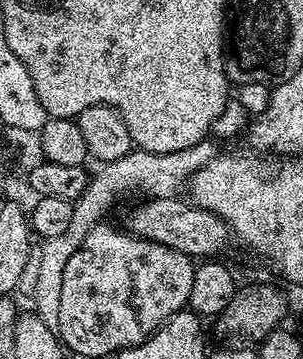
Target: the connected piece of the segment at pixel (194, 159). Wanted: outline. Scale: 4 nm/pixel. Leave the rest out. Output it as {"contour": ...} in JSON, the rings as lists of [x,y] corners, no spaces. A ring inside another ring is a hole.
{"contour":[[[206,138],[204,140],[201,140],[195,146],[187,146],[187,150],[175,150],[171,154],[155,154],[154,152],[142,152],[140,150],[134,150],[132,152],[128,152],[127,155],[125,155],[123,158],[115,158],[115,162],[107,162],[106,164],[101,164],[100,167],[98,167],[98,172],[96,173],[94,171],[92,175],[90,175],[87,190],[83,190],[83,194],[79,197],[79,199],[73,201],[73,213],[71,214],[71,222],[70,224],[68,224],[67,230],[63,230],[63,234],[59,234],[55,238],[47,238],[46,240],[41,240],[39,247],[35,252],[35,272],[37,268],[37,277],[35,277],[33,280],[33,302],[35,304],[34,311],[36,312],[36,315],[39,315],[39,317],[43,319],[43,322],[47,322],[51,326],[55,326],[57,324],[59,316],[60,291],[63,290],[63,270],[67,270],[67,262],[71,262],[71,254],[75,254],[75,250],[79,250],[81,248],[81,244],[87,238],[87,234],[91,234],[93,227],[96,224],[102,223],[102,221],[104,221],[106,217],[108,217],[105,215],[107,215],[108,212],[112,210],[113,203],[116,202],[117,198],[123,195],[124,192],[135,191],[136,188],[142,188],[142,190],[145,191],[145,194],[151,198],[154,196],[158,196],[159,198],[171,198],[172,196],[177,196],[178,193],[180,193],[180,188],[182,191],[182,189],[184,189],[186,185],[188,185],[190,178],[192,178],[192,176],[194,176],[200,168],[207,166],[207,162],[211,162],[213,160],[215,149],[213,149],[212,143],[214,144],[214,141],[212,139]]]}

